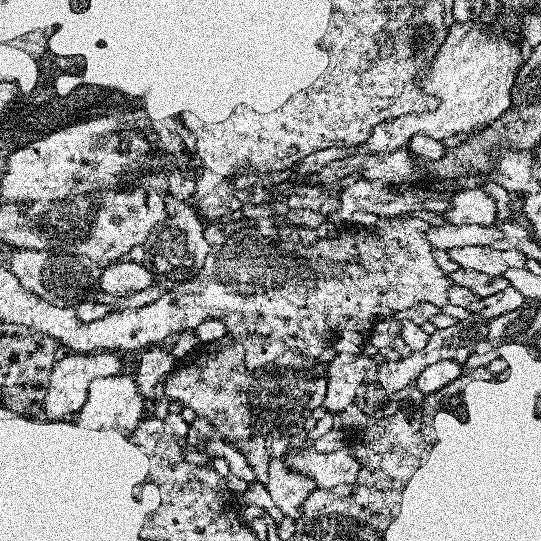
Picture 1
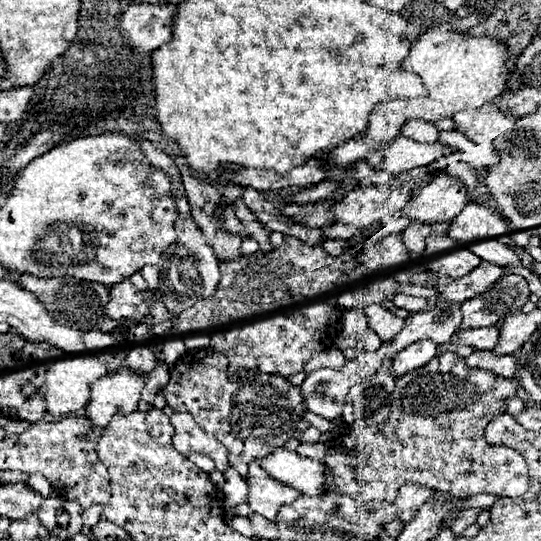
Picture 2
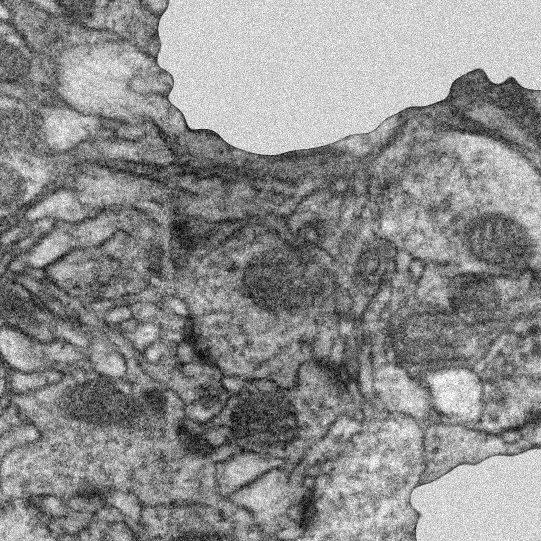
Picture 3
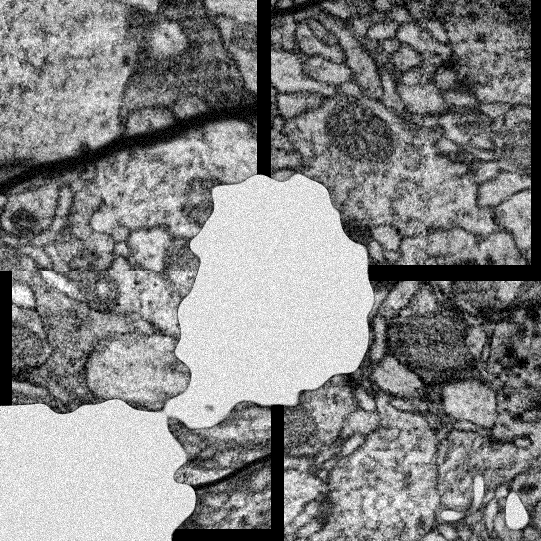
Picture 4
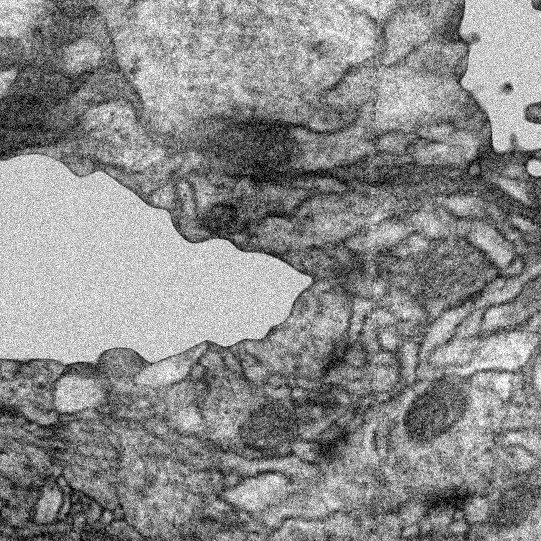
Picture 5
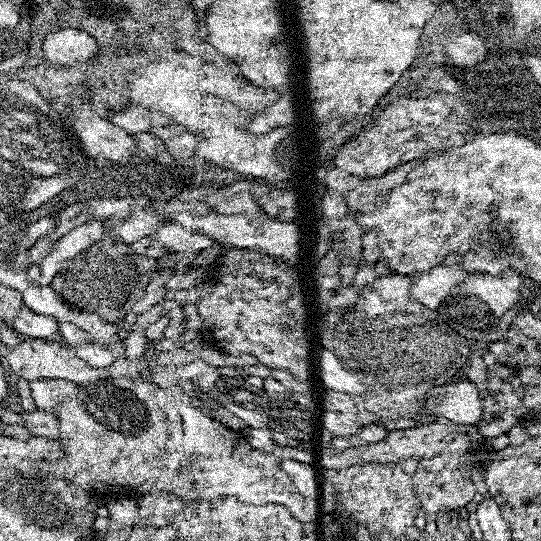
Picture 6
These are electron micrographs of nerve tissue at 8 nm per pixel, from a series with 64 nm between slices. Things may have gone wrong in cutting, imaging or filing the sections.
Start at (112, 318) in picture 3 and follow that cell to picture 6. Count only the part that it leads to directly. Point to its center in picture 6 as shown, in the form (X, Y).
(154, 296)

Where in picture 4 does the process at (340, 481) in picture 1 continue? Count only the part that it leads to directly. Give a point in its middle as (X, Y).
(492, 192)

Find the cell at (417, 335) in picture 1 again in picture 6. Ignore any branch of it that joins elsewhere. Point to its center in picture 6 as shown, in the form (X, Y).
(156, 332)

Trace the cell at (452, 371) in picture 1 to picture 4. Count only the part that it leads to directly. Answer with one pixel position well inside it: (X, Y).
(358, 57)

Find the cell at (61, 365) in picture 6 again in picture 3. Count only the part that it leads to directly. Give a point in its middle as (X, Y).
(18, 350)

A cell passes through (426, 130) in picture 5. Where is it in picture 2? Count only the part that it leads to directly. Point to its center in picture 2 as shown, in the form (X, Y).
(491, 129)

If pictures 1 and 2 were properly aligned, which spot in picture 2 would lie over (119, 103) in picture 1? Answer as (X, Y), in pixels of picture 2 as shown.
(140, 118)

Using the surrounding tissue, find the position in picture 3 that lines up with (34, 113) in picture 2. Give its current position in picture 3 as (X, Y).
(520, 108)

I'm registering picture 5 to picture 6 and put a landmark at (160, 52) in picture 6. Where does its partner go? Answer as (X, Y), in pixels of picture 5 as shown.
(408, 70)

